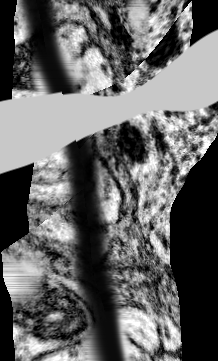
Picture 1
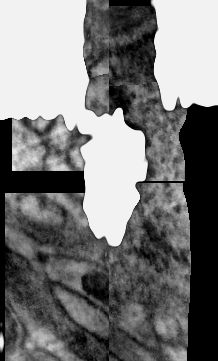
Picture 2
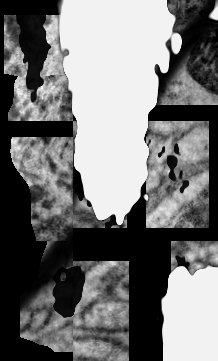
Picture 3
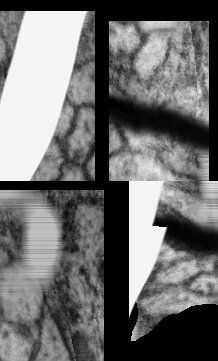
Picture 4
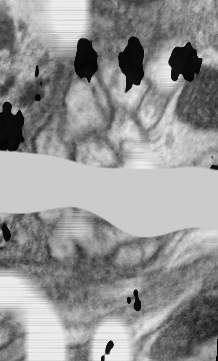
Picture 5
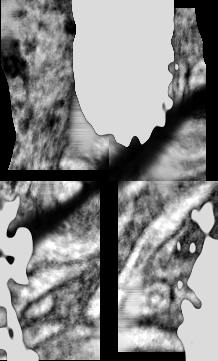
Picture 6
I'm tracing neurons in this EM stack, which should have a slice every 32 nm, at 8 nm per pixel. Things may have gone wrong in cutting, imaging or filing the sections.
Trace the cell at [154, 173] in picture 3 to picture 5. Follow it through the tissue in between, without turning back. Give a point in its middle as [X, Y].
[127, 288]

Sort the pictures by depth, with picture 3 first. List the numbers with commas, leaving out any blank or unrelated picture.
3, 6, 5, 1, 4, 2

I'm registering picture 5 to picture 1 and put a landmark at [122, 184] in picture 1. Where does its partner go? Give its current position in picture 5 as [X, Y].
[36, 128]

